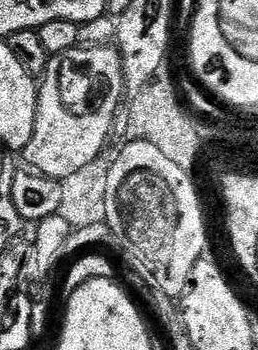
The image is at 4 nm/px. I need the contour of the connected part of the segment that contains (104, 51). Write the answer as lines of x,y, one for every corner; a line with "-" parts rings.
82,44
71,51
52,54
39,81
35,131
31,131
31,143
27,143
23,151
23,157
29,160
26,161
28,168
63,182
67,175
75,175
75,171
80,171
87,167
87,163
96,161
106,152
105,144
109,141
109,132
113,129
113,120
117,117
121,96
126,96
126,93
121,52
112,44

